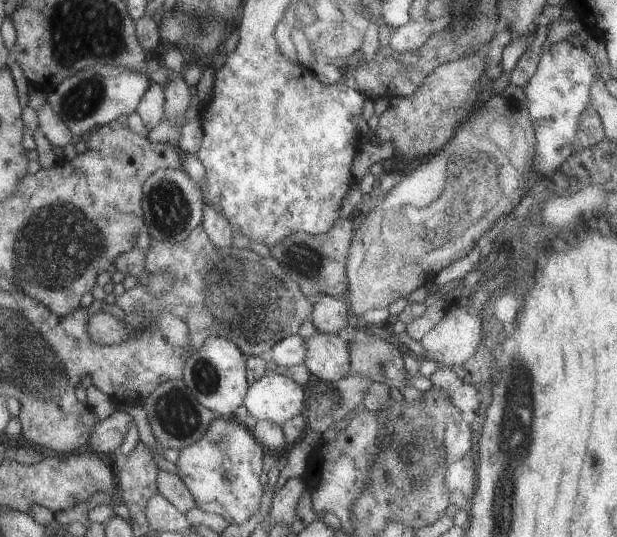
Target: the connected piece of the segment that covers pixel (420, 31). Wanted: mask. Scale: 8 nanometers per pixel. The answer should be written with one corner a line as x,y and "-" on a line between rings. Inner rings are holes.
417,18
417,20
411,20
405,22
403,26
399,26
397,30
391,32
389,36
389,48
395,50
395,52
415,52
419,50
427,38
433,34
433,28
431,28
431,20
427,18

